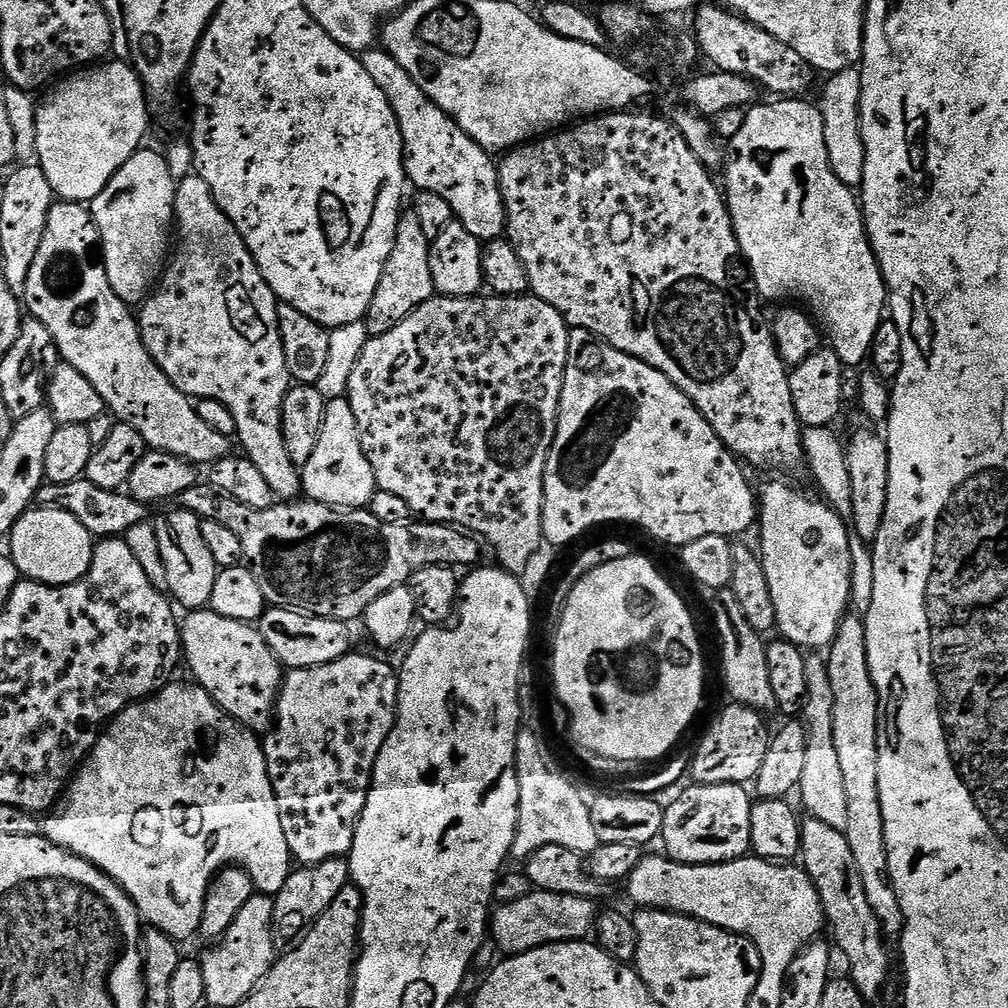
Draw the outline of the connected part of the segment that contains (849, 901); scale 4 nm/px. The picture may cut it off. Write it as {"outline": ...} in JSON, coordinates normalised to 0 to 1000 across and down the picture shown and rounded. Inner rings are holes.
{"outline":[[[802,812],[794,818],[793,852],[798,866],[812,883],[820,924],[825,924],[824,936],[837,943],[837,952],[841,955],[840,971],[847,974],[858,992],[868,994],[873,983],[881,976],[885,952],[881,949],[880,938],[877,938],[879,930],[875,919],[871,911],[867,911],[867,903],[863,903],[863,895],[859,892],[855,867],[851,867],[851,858],[847,856],[843,835],[839,835],[837,826],[827,823],[827,819],[819,819],[819,815]]]}

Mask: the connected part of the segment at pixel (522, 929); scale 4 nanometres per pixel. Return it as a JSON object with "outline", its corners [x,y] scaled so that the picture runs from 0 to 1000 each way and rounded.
{"outline":[[[529,883],[514,891],[514,895],[495,898],[487,906],[486,933],[504,948],[513,948],[515,944],[525,944],[543,937],[577,933],[588,924],[593,908],[591,900],[581,889]]]}

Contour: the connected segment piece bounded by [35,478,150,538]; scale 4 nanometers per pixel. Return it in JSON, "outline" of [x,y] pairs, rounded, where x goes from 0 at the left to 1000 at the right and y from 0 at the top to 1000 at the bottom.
{"outline":[[[85,474],[65,478],[64,480],[41,480],[36,487],[35,499],[41,504],[57,504],[65,506],[65,510],[73,510],[81,522],[85,522],[92,534],[121,534],[129,526],[129,522],[137,522],[148,515],[148,501],[142,500],[127,491],[126,487],[101,486],[101,482],[93,482]]]}

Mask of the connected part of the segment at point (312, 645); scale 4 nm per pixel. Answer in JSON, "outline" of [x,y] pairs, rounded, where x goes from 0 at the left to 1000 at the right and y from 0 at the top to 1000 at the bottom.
{"outline":[[[267,602],[256,616],[256,622],[264,641],[274,650],[275,655],[283,664],[311,663],[337,655],[346,650],[349,631],[345,628],[346,620],[339,615],[330,615],[328,611],[304,611],[297,607],[290,607],[287,603]]]}

